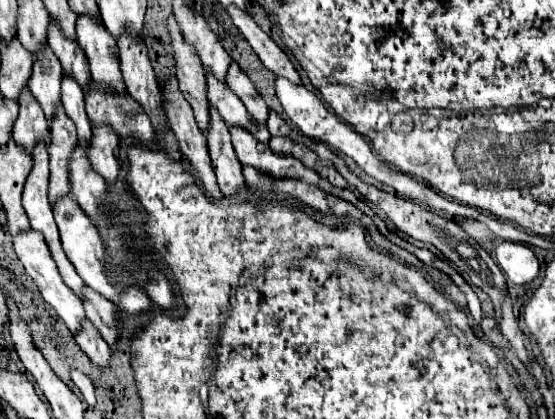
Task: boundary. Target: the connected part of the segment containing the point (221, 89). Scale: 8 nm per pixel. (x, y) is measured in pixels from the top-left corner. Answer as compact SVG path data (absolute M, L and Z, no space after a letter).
M206 73L206 79L208 79L208 101L212 103L212 107L216 107L224 123L228 127L244 127L250 133L250 129L256 123L248 115L244 103L224 83L216 81L210 73Z

